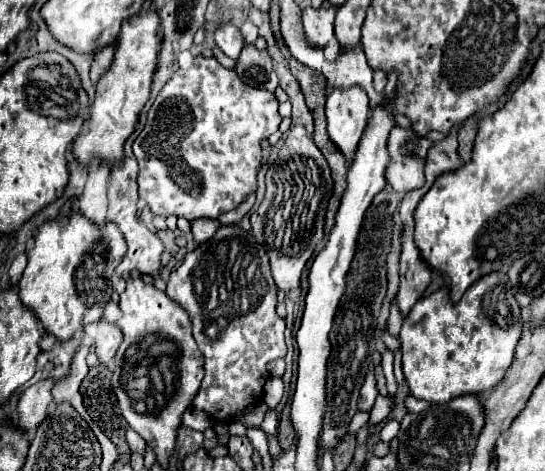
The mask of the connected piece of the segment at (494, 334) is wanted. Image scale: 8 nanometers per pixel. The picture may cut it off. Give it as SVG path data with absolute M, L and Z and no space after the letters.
M491 272L479 278L457 304L451 302L447 288L433 292L431 296L419 300L413 306L409 316L403 320L403 328L399 334L403 372L411 394L427 402L445 404L461 394L481 394L495 388L503 380L507 368L513 362L515 346L521 338L521 332L523 332L521 308L513 296L507 274Z

